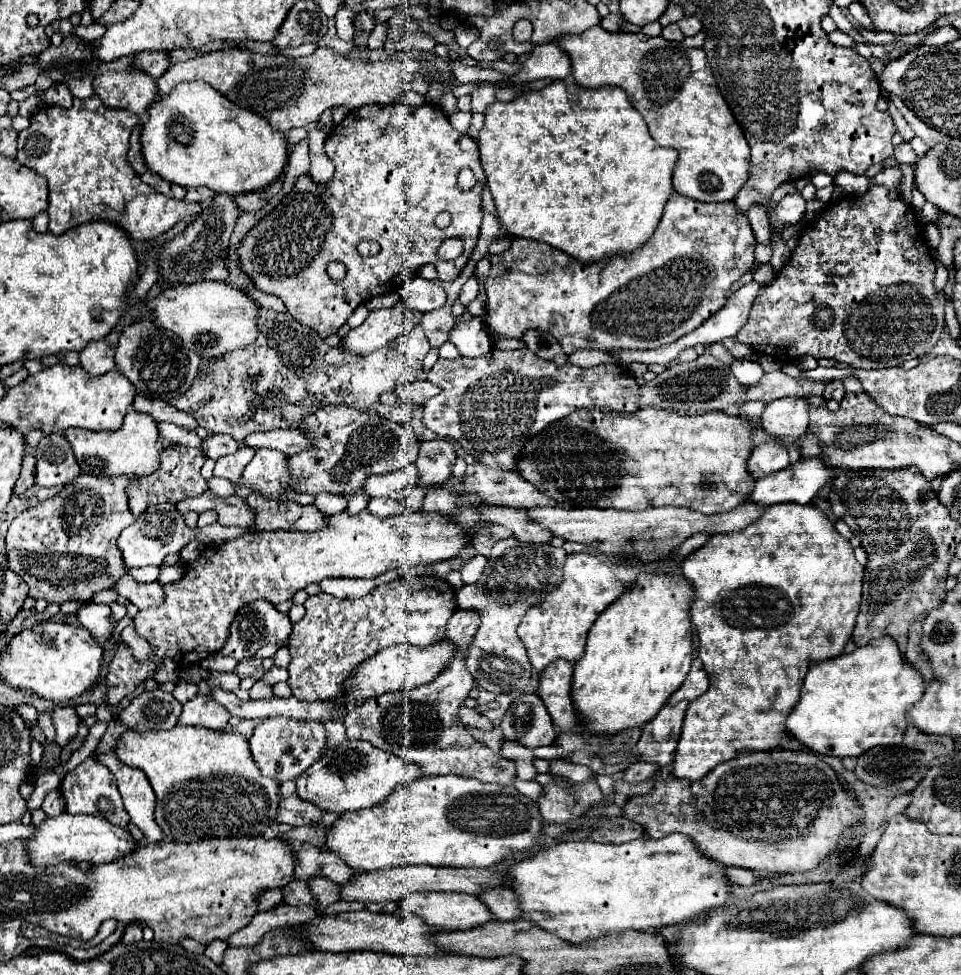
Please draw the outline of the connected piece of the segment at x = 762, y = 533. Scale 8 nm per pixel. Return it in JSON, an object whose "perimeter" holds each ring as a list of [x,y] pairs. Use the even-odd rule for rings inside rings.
{"perimeter":[[[788,502],[788,504],[768,506],[766,512],[762,514],[762,518],[758,522],[750,524],[742,532],[712,534],[710,540],[702,548],[698,548],[696,552],[692,552],[690,556],[686,556],[682,560],[682,574],[696,588],[696,596],[694,596],[694,604],[692,604],[692,624],[694,624],[696,634],[698,634],[698,658],[702,660],[704,670],[710,676],[710,688],[706,690],[706,694],[692,700],[688,710],[686,710],[682,734],[680,734],[678,748],[676,748],[676,760],[672,764],[672,776],[686,778],[686,780],[698,780],[698,778],[704,778],[710,770],[714,770],[716,764],[726,762],[726,760],[742,754],[742,752],[774,750],[784,742],[784,738],[788,736],[786,716],[794,710],[794,706],[800,700],[800,686],[804,682],[808,666],[812,662],[820,662],[820,660],[840,656],[844,652],[846,642],[852,638],[852,632],[854,632],[854,626],[856,626],[856,616],[858,616],[858,610],[860,610],[860,600],[862,600],[864,568],[854,558],[852,544],[838,534],[834,524],[828,520],[828,516],[818,506]]]}

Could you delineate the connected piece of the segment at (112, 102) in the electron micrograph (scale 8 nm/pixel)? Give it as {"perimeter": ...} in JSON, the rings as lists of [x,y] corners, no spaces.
{"perimeter":[[[126,68],[126,70],[110,70],[110,72],[96,76],[94,92],[110,108],[126,108],[138,116],[144,116],[146,106],[150,106],[150,102],[154,102],[154,98],[156,98],[158,86],[156,86],[156,78],[150,74],[144,74],[140,68],[134,68],[134,70]]]}

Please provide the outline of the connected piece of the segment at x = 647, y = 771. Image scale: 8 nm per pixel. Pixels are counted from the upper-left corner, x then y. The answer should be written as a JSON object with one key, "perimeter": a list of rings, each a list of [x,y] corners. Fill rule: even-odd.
{"perimeter":[[[634,762],[624,770],[624,780],[630,784],[642,782],[642,780],[648,780],[656,770],[658,770],[658,766],[650,766],[646,762]]]}

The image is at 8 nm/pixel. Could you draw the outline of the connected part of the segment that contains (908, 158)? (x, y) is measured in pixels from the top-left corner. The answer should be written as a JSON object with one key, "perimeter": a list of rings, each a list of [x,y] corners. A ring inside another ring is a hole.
{"perimeter":[[[902,142],[900,146],[894,148],[894,158],[902,164],[914,164],[916,162],[916,152],[912,150],[910,142]]]}

